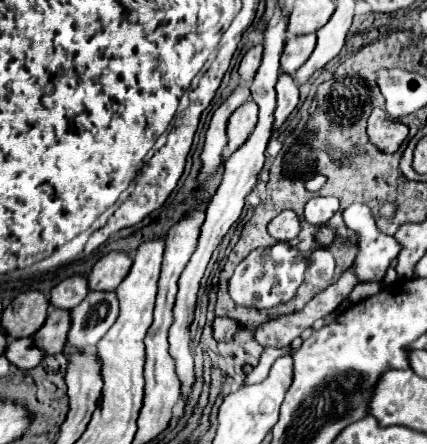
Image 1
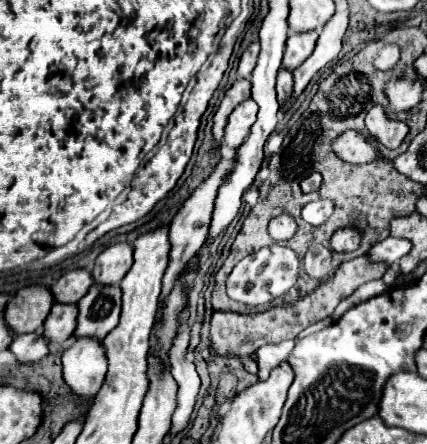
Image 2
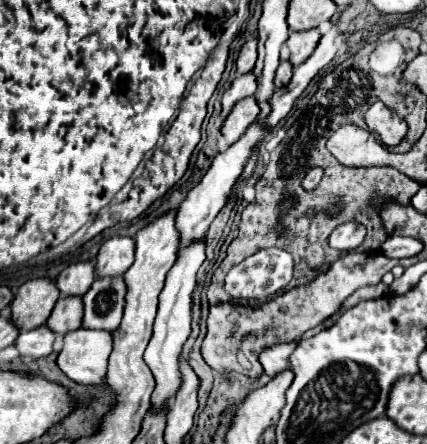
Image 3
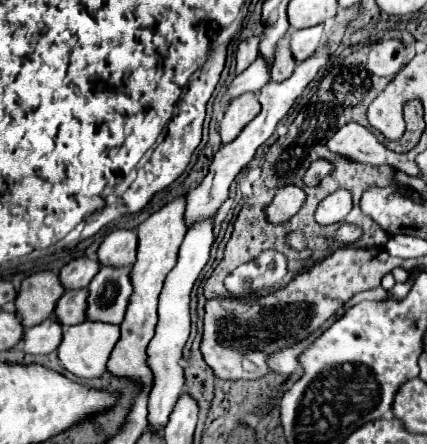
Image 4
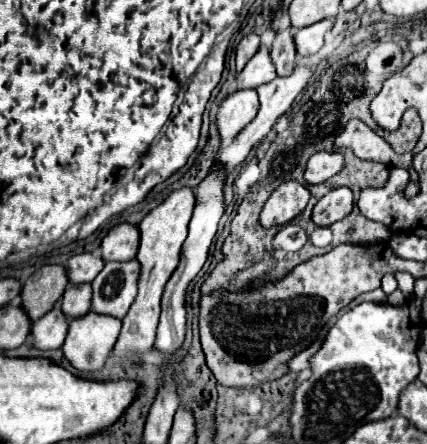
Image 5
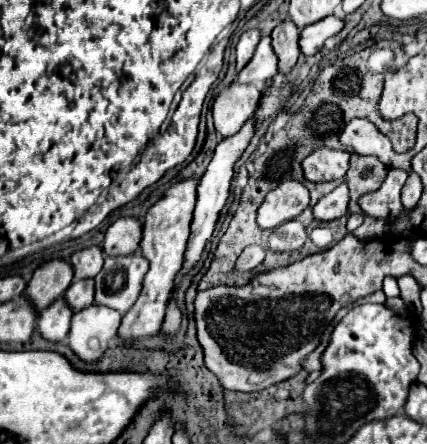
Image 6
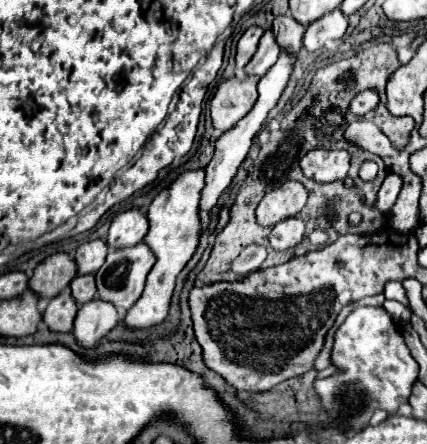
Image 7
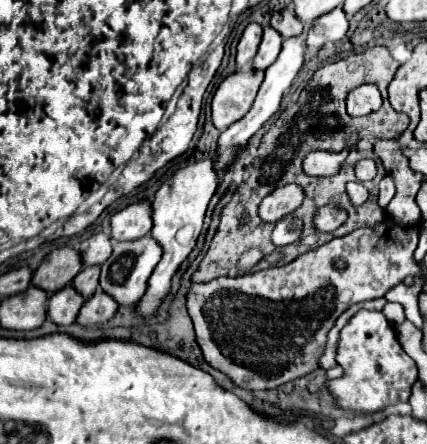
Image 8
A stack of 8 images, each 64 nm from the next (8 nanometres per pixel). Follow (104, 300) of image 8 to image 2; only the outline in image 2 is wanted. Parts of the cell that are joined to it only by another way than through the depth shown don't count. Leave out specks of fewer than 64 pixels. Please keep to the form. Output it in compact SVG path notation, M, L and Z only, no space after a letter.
M80 336L72 338L72 344L62 352L62 368L64 368L64 380L66 384L80 396L94 396L106 376L106 352L104 352L104 340L92 340L92 336Z

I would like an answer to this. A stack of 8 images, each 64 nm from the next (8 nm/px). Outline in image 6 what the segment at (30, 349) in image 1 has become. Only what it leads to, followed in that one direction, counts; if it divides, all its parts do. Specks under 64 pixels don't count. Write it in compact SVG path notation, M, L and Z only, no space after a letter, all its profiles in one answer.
M64 296L58 298L52 306L44 308L38 314L38 332L50 342L58 342L58 340L66 338L68 330L70 330L72 314L74 312L64 304Z

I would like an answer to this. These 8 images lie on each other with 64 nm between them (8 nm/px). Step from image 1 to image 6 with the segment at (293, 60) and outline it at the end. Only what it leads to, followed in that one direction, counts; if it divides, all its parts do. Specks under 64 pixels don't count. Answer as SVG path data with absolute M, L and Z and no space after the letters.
M330 14L310 26L306 26L304 30L300 30L300 50L310 56L310 54L316 54L326 38L330 36L336 36L340 30L344 28L344 18L340 18L338 14Z

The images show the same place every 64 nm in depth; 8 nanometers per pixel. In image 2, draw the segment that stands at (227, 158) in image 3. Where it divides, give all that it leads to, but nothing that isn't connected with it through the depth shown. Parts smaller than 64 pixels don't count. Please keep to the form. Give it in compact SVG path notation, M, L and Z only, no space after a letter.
M232 158L230 160L220 160L218 164L216 164L216 168L212 170L212 174L190 194L190 198L182 204L182 208L178 210L178 214L174 216L174 220L172 220L172 224L170 224L170 242L172 242L172 250L170 250L170 264L168 264L168 270L166 270L166 274L164 274L164 280L162 280L162 284L164 284L164 288L162 288L162 296L160 296L160 302L162 302L162 298L172 290L172 282L174 282L174 278L184 270L184 264L200 250L200 246L206 242L206 238L208 238L208 220L212 220L212 208L216 206L216 192L220 190L220 184L224 184L224 176L228 176L228 168L232 168Z

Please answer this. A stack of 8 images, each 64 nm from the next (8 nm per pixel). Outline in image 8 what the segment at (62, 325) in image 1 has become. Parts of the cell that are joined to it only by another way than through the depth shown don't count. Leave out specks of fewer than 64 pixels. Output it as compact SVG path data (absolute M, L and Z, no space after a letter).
M92 266L92 268L80 270L80 274L72 280L72 284L88 300L98 288L98 278L100 278L100 266Z

